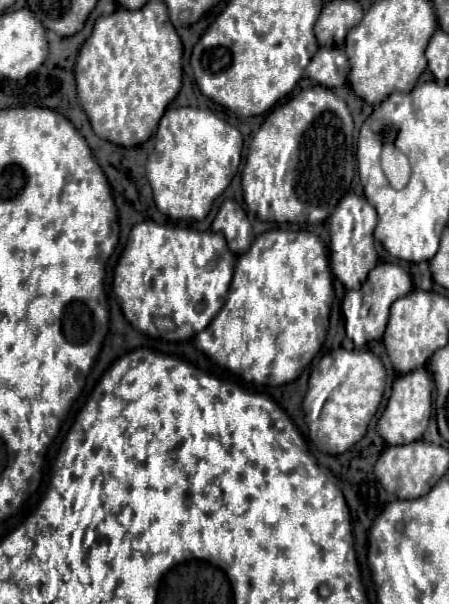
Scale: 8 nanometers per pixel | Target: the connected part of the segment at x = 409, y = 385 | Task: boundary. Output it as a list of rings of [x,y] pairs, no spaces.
[[[415,369],[407,375],[401,375],[393,383],[387,407],[377,421],[377,433],[387,441],[387,445],[413,443],[415,439],[421,439],[421,435],[425,433],[429,417],[431,417],[431,377],[425,369]]]

